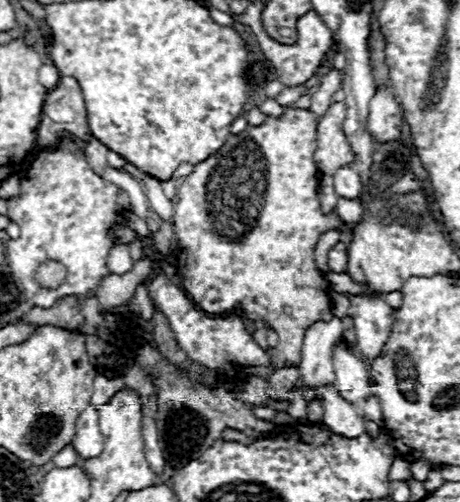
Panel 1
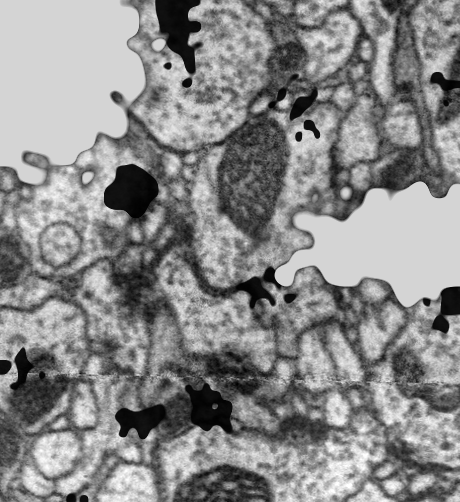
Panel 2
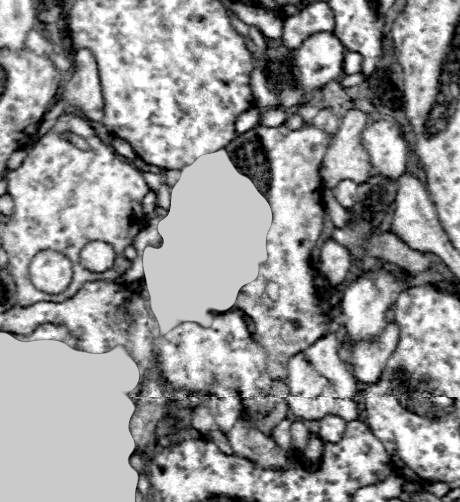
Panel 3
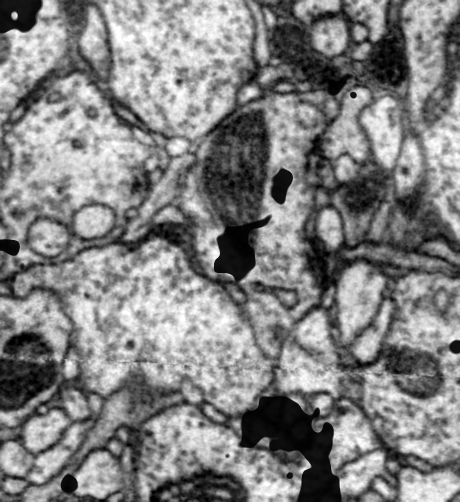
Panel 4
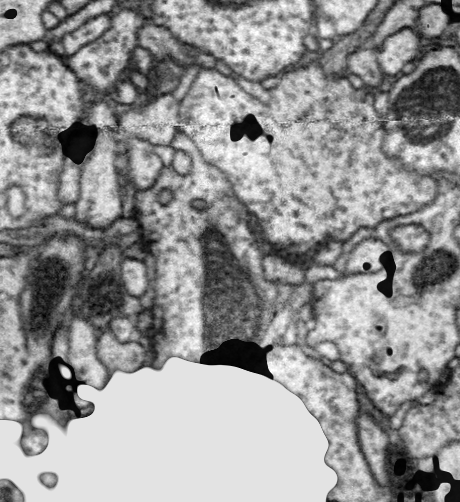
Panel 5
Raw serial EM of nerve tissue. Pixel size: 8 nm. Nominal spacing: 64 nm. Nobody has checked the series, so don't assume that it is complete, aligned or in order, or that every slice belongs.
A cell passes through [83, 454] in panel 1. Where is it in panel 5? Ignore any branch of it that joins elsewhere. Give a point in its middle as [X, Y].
[362, 61]

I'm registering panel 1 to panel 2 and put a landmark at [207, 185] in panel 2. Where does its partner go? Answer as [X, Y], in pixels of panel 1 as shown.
[192, 208]

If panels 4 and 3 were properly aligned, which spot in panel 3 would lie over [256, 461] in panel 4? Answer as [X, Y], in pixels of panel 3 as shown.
[271, 490]

